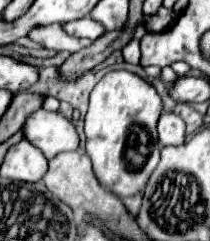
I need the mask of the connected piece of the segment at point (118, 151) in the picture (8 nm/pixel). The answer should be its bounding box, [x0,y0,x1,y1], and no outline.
[86,71,162,197]

